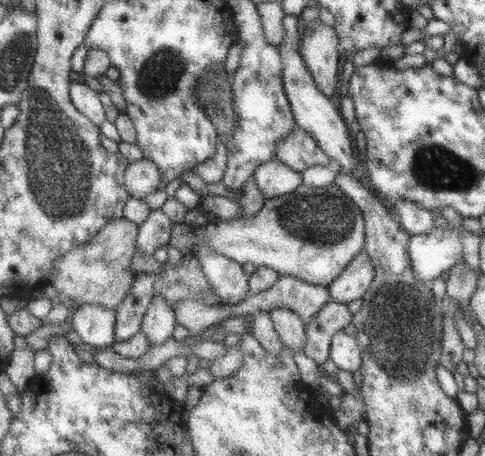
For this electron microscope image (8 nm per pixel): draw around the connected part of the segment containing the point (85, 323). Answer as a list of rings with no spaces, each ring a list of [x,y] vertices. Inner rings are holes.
[[[84,305],[75,314],[75,331],[85,343],[111,348],[117,342],[118,311],[105,305]]]

